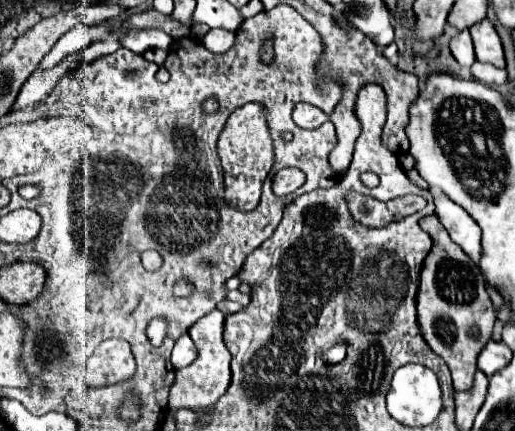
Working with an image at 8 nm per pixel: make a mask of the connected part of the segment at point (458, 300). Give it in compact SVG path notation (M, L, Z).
M435 213L421 219L421 229L431 235L433 247L425 257L417 293L419 327L427 345L445 359L453 375L455 391L467 391L473 385L473 375L477 371L477 355L491 339L493 323L497 319L495 307L485 291L481 269L463 253L457 243L451 241Z

